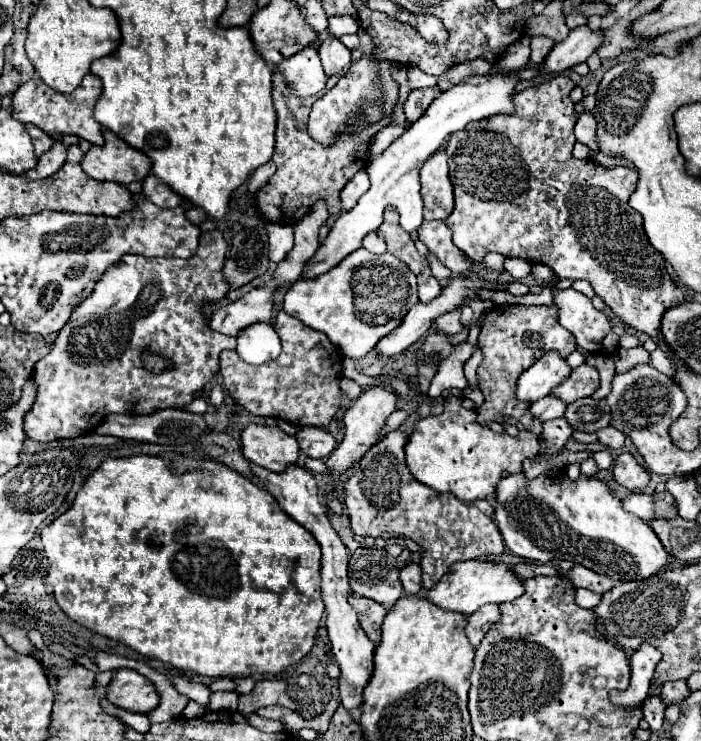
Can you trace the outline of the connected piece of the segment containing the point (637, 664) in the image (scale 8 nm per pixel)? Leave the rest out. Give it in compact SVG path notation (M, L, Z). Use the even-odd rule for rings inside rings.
M642 644L640 648L634 650L630 658L630 668L632 668L632 678L630 678L630 688L624 692L614 692L612 702L616 706L636 706L646 700L650 682L654 678L656 664L662 660L662 652L658 652L652 644Z

